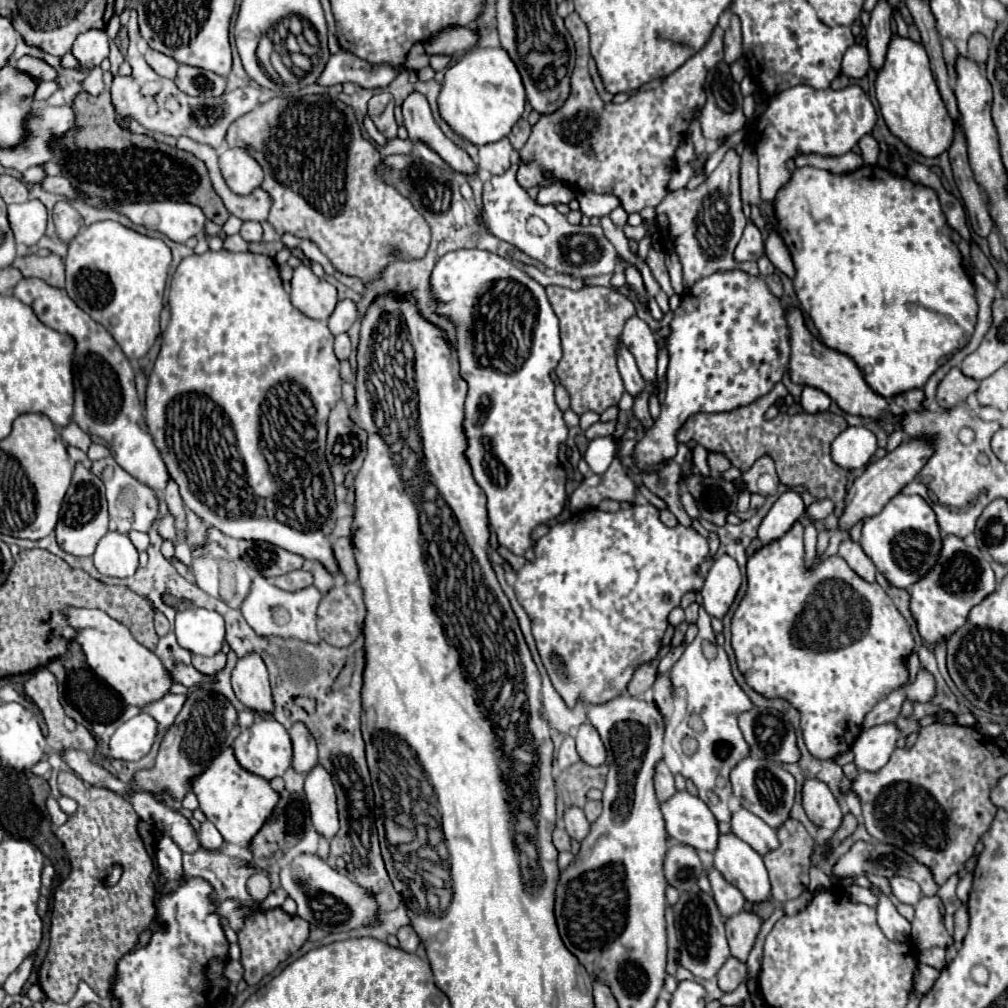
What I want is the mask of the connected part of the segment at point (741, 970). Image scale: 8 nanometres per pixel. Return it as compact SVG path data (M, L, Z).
M728 957L726 963L722 965L722 969L718 971L718 987L720 987L724 993L728 993L728 991L736 989L736 987L738 987L740 983L744 983L744 981L746 981L746 985L748 985L748 991L752 991L752 989L756 987L756 979L752 979L752 977L748 975L746 963L742 963L742 961L734 959L734 957Z

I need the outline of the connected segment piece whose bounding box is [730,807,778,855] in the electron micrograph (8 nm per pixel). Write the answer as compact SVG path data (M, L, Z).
M740 807L738 811L732 813L730 827L732 827L734 835L738 835L742 841L746 841L760 855L778 847L776 831L772 827L768 827L766 823L762 823L762 819L758 819L758 815L746 811L744 807Z

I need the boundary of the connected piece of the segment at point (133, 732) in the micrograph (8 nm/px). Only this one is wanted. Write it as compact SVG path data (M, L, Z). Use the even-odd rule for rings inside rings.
M142 711L140 715L122 723L114 731L114 735L110 737L110 743L102 749L102 755L108 761L114 761L114 759L138 761L150 751L154 737L156 737L156 721Z

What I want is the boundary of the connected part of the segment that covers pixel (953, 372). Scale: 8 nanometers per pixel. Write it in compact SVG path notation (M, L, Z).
M952 367L936 389L936 401L942 409L950 409L962 403L976 389L978 389L978 381L966 377L958 367Z

